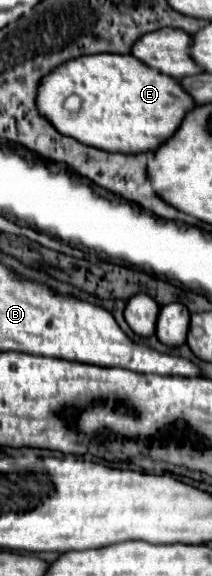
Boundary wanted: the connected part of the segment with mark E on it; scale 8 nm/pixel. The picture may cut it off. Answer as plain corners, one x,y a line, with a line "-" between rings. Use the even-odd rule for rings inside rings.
100,53
100,55
84,55
80,59
66,61
62,67
56,67
54,73
44,77
38,89
38,109
60,129
60,133
70,135
84,145
92,145
104,151
118,151
118,153
148,153
156,151
172,133
176,133
182,117
190,109
194,109
194,99
184,91
178,79
172,79
142,61
136,61
132,55
112,55
112,53
-
70,95
78,95
82,99
82,107
78,111
64,109
64,101

